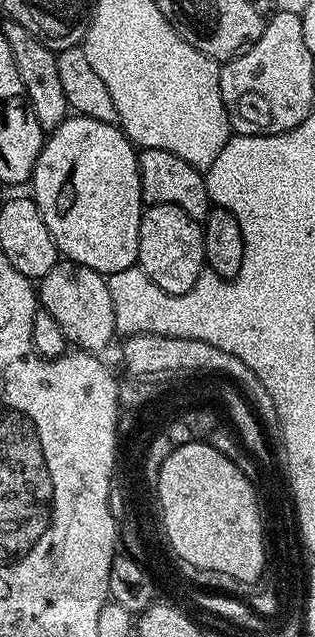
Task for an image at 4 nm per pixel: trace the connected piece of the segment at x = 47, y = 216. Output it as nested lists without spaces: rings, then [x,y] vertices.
[[[77,113],[71,114],[56,130],[49,132],[45,136],[42,152],[34,166],[33,183],[34,192],[32,192],[32,198],[44,217],[44,225],[48,225],[48,233],[52,233],[54,244],[69,262],[88,265],[88,269],[99,271],[101,275],[107,277],[112,273],[120,273],[124,269],[128,269],[137,264],[138,242],[140,241],[140,217],[144,210],[142,186],[140,185],[140,169],[138,168],[138,151],[134,144],[130,142],[130,138],[126,136],[126,132],[122,130],[121,126],[113,123],[105,123],[92,117],[84,117]]]

